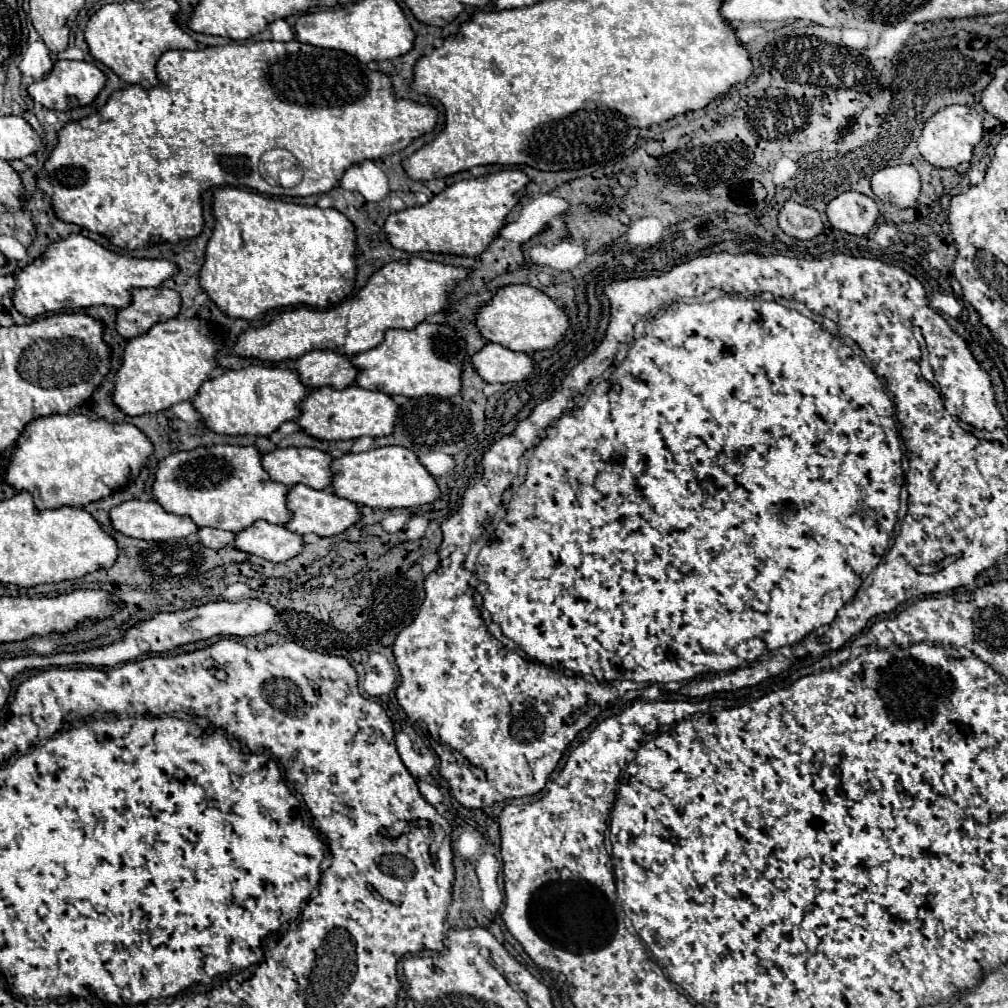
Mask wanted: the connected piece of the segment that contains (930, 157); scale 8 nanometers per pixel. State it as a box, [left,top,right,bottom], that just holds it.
[918,105,982,167]

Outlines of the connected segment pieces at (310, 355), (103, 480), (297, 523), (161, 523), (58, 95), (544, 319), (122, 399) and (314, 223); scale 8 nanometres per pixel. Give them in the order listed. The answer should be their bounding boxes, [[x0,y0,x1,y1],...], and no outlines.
[[294,351,356,389],[4,413,152,509],[286,485,360,537],[110,501,196,541],[28,59,106,111],[474,285,568,353],[112,319,216,417],[200,187,356,321]]

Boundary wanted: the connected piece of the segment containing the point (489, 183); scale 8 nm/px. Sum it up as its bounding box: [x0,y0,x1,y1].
[382,171,530,257]

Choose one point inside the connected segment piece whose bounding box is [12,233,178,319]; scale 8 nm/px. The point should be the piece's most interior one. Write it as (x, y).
(73, 273)

